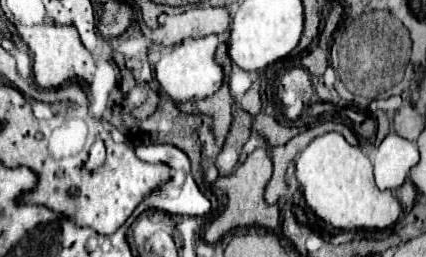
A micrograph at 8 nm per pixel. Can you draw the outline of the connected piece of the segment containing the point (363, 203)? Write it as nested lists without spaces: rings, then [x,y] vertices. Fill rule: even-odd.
[[[338,132],[314,138],[296,158],[294,174],[310,210],[338,230],[388,228],[400,216],[400,202],[394,194],[390,190],[378,190],[370,158],[352,148]]]

